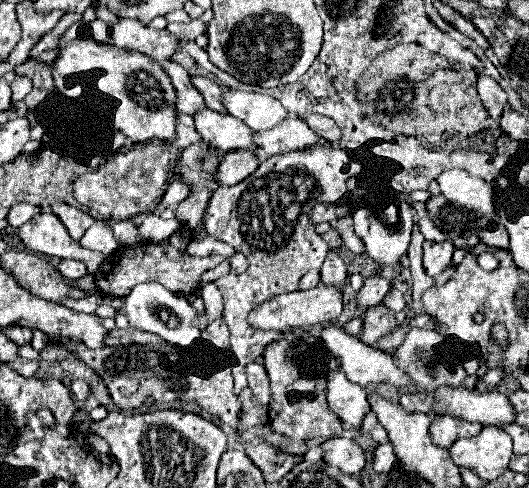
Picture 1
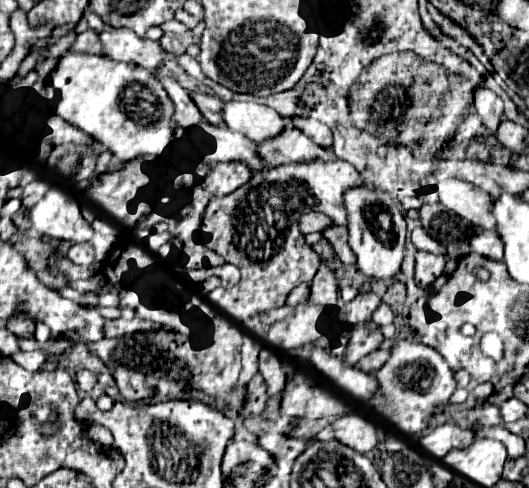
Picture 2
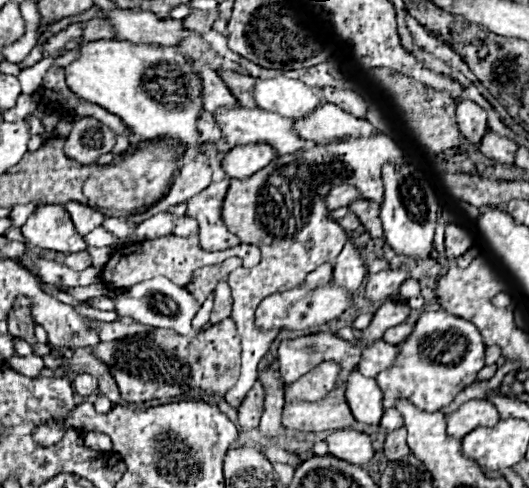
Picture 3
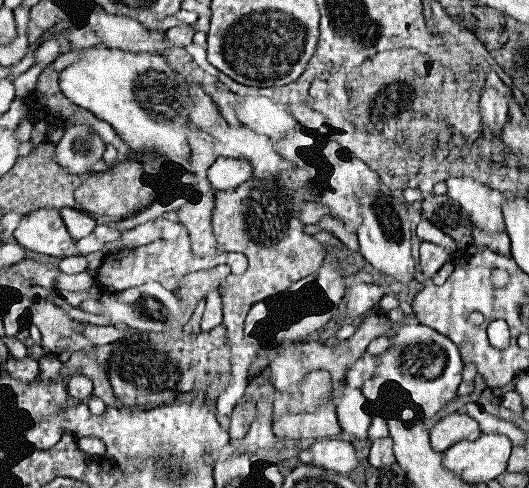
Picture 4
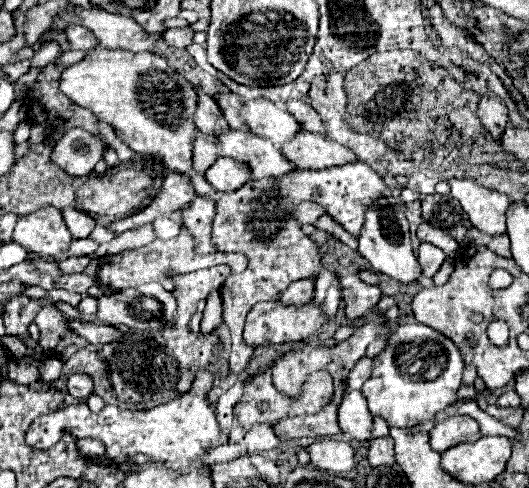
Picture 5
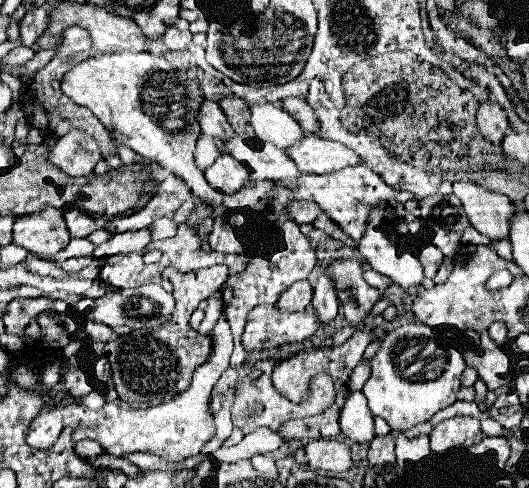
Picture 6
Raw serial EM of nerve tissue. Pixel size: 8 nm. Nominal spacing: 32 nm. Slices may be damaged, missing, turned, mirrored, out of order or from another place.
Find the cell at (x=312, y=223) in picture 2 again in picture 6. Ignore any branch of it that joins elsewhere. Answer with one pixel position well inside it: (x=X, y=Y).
(x=302, y=212)

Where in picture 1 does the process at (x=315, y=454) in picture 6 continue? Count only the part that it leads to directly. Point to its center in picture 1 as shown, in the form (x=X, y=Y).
(x=341, y=453)

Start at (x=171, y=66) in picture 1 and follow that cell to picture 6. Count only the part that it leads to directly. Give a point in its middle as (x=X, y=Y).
(x=213, y=122)

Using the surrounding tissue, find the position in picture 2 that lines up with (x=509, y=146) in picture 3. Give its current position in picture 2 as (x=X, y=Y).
(x=524, y=139)

